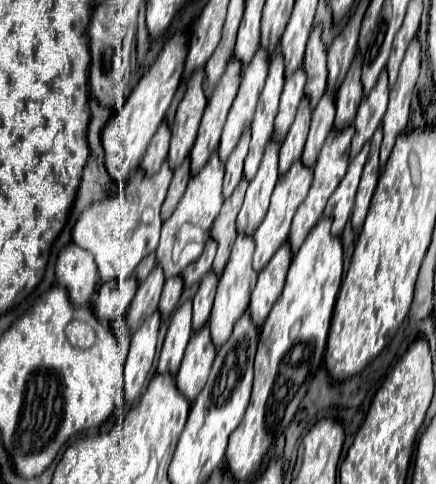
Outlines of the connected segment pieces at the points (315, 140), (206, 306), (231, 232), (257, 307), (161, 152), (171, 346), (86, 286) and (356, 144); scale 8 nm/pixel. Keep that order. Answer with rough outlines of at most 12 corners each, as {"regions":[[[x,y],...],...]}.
{"regions":[[[325,91],[313,109],[305,151],[315,165],[325,137],[333,129],[335,97]],[[209,271],[192,300],[192,329],[209,319],[217,275]],[[247,179],[221,207],[211,227],[219,243],[213,271],[221,275],[237,237],[235,221],[243,203]],[[283,243],[257,277],[249,313],[263,325],[291,265]],[[163,121],[153,135],[141,167],[157,173],[169,151],[169,125]],[[191,303],[171,315],[157,373],[177,375],[191,337]],[[69,243],[57,257],[57,283],[73,303],[91,303],[97,267]],[[379,75],[355,117],[351,159],[371,139],[387,109],[387,75]]]}

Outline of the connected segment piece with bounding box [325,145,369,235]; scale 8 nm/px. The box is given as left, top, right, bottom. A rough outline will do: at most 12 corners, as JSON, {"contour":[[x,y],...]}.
{"contour":[[369,145],[349,163],[325,207],[333,235],[351,215]]}

